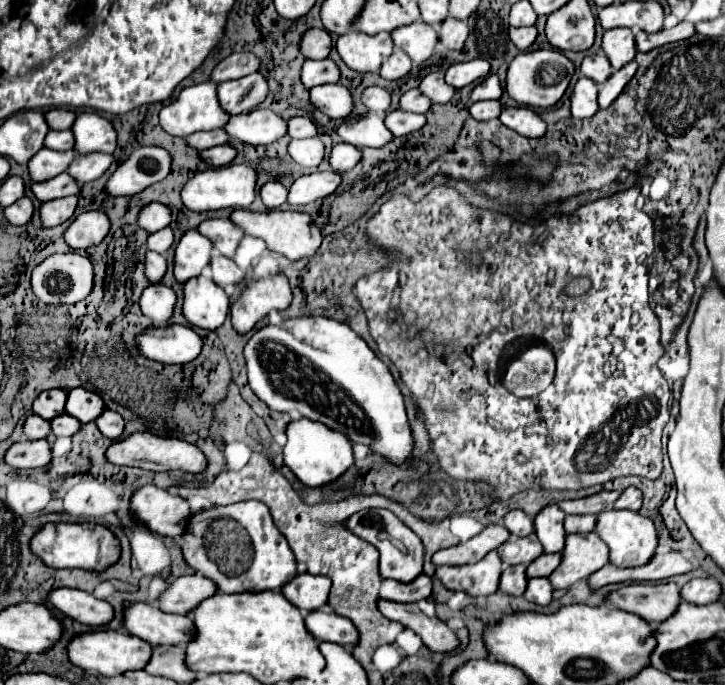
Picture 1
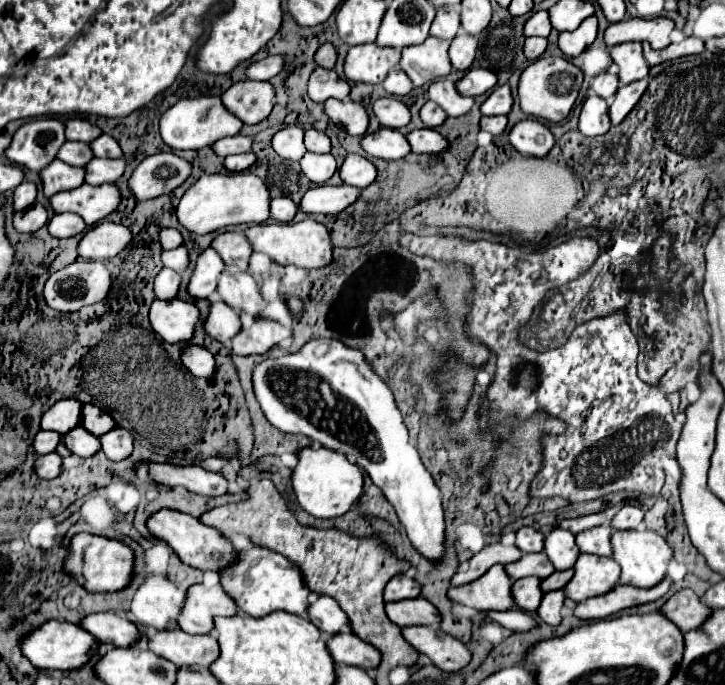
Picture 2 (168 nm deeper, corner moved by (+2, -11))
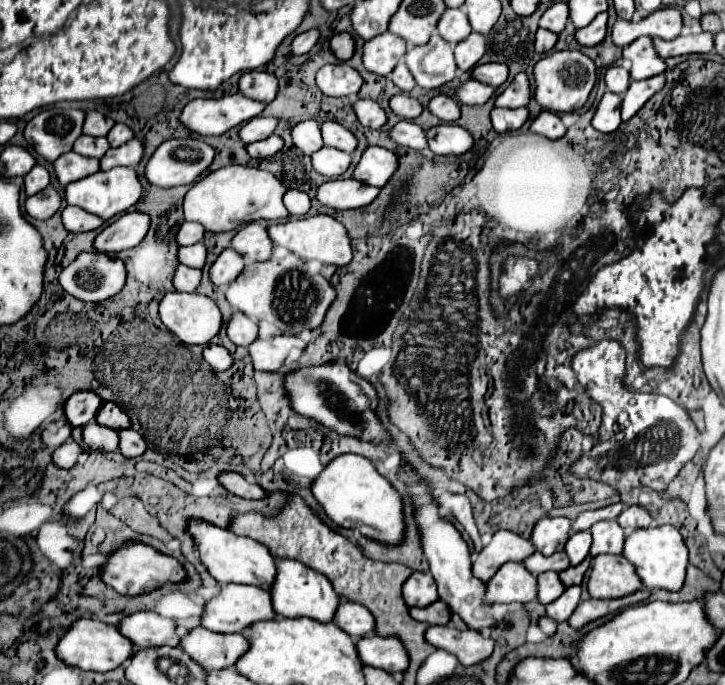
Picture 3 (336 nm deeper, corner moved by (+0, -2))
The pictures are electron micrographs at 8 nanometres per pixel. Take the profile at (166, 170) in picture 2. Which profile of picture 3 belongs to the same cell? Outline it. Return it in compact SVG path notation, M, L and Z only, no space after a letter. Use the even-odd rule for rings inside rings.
M166 140L148 160L144 176L150 184L160 188L192 184L212 164L212 160L214 148L202 140Z

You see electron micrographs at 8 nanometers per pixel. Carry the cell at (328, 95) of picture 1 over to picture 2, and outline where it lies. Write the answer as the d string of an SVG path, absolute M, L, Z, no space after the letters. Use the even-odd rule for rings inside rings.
M328 99L328 103L324 103L324 109L326 109L326 115L346 133L350 135L366 133L370 117L368 117L368 111L360 103L354 103L352 99L344 99L344 101Z

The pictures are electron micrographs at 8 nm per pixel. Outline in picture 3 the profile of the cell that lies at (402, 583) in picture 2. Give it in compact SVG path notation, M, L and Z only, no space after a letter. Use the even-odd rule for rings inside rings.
M414 572L404 584L402 584L402 596L408 606L428 606L434 600L438 600L436 582L430 572Z

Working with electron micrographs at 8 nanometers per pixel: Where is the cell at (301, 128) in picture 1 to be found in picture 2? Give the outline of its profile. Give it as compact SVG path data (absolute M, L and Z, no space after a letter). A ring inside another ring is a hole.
M316 129L306 131L304 143L306 143L306 149L312 151L312 153L330 153L332 151L330 137L326 133L322 133L322 131L316 131Z

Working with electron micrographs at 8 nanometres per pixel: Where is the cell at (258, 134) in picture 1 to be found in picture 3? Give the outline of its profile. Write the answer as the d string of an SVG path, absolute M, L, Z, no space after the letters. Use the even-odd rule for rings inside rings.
M304 120L304 122L294 124L290 130L290 136L292 136L294 146L300 148L308 156L324 146L322 136L320 136L320 124L316 120Z

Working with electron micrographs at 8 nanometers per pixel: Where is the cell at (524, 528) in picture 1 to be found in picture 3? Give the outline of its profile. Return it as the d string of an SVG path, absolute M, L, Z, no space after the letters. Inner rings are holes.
M542 518L536 522L532 530L532 544L544 556L550 556L566 544L570 536L570 520L568 518Z

